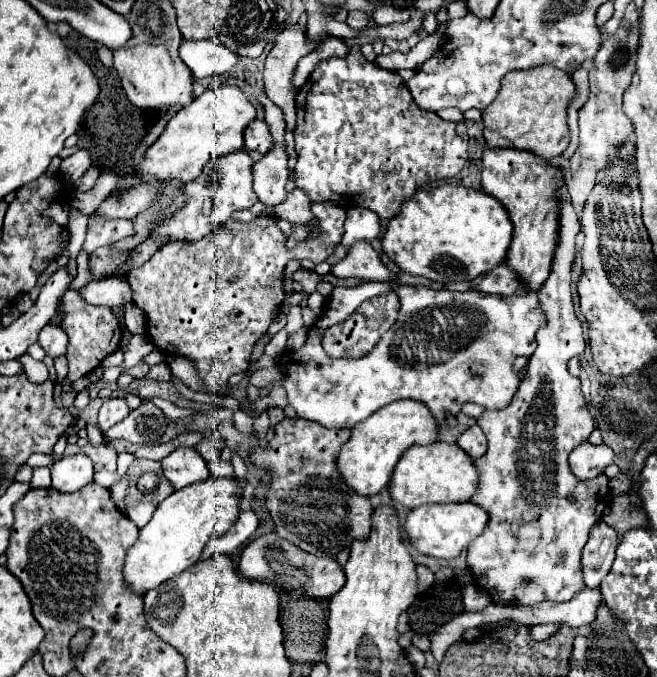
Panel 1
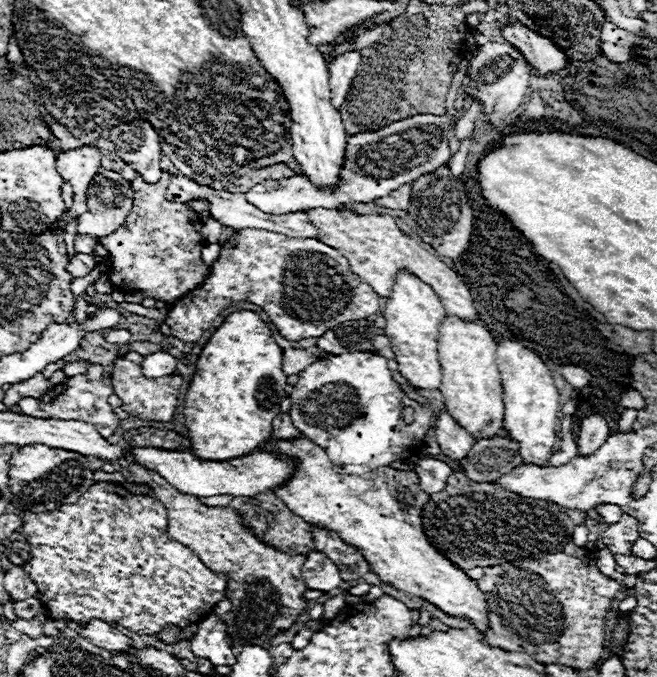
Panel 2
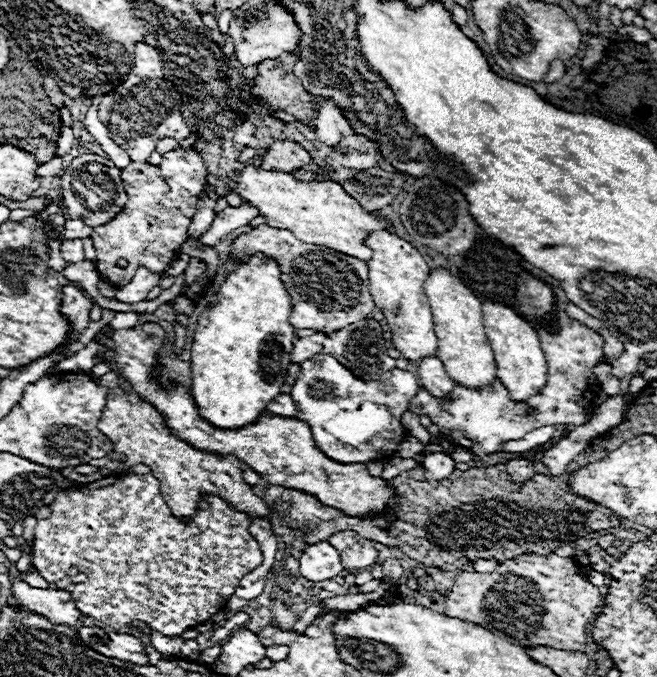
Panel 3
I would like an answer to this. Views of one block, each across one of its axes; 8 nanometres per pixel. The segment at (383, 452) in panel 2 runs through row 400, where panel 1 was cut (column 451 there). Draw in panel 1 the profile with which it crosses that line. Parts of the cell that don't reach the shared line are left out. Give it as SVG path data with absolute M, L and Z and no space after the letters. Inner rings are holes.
M364 282L352 288L336 286L328 298L324 314L316 320L316 324L308 330L308 338L302 348L286 350L280 358L282 368L282 384L286 388L288 404L296 410L296 414L304 420L318 422L326 428L354 428L358 422L366 420L378 408L400 400L418 400L426 404L432 412L434 420L442 428L448 416L458 416L464 402L476 402L484 410L498 410L510 404L512 396L518 388L518 374L512 370L512 362L518 356L530 356L536 350L534 334L544 324L544 314L538 306L538 294L520 292L508 298L500 298L484 292L450 292L450 290L432 290L426 286L400 286L400 284L376 284ZM384 292L396 292L400 300L400 318L392 328L376 342L376 348L368 352L364 358L330 358L320 346L322 330L340 322L340 314L352 314L360 302L380 296Z

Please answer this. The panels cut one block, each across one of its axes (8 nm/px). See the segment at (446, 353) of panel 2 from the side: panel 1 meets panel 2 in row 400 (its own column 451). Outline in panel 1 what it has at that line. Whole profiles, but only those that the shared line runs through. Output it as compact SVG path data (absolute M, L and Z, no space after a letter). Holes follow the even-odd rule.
M432 442L426 446L408 448L392 472L388 484L390 498L406 508L416 508L422 504L450 504L468 502L478 486L478 474L474 460L460 450L456 444Z

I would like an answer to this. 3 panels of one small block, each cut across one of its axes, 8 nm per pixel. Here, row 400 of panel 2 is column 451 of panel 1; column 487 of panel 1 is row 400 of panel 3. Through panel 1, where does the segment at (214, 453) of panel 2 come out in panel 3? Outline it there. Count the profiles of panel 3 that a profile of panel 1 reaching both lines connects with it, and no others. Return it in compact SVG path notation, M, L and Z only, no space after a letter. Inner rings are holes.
M256 254L248 264L236 266L234 272L218 288L216 300L206 306L198 318L192 342L192 398L198 414L220 430L238 430L254 424L264 412L268 402L280 394L280 386L286 380L286 370L290 366L294 328L288 322L292 304L288 292L280 280L280 270L274 260Z

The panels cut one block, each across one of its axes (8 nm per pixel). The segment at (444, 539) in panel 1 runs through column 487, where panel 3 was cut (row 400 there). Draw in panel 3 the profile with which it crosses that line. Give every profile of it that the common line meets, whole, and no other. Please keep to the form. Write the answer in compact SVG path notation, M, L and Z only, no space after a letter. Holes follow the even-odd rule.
M484 302L482 306L484 306L484 328L488 330L488 342L492 342L492 350L496 354L496 366L498 366L496 376L502 382L502 386L508 390L510 400L526 402L530 396L540 394L548 374L538 334L512 308L496 302Z

